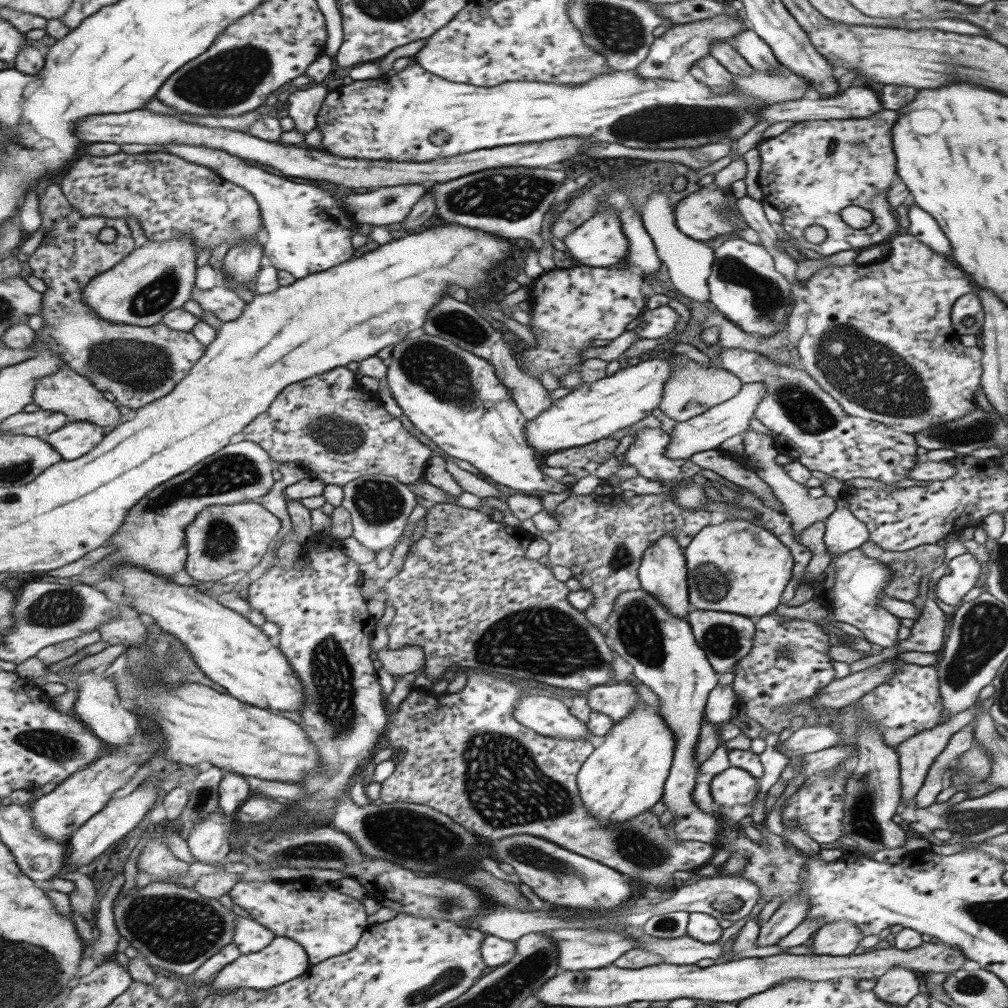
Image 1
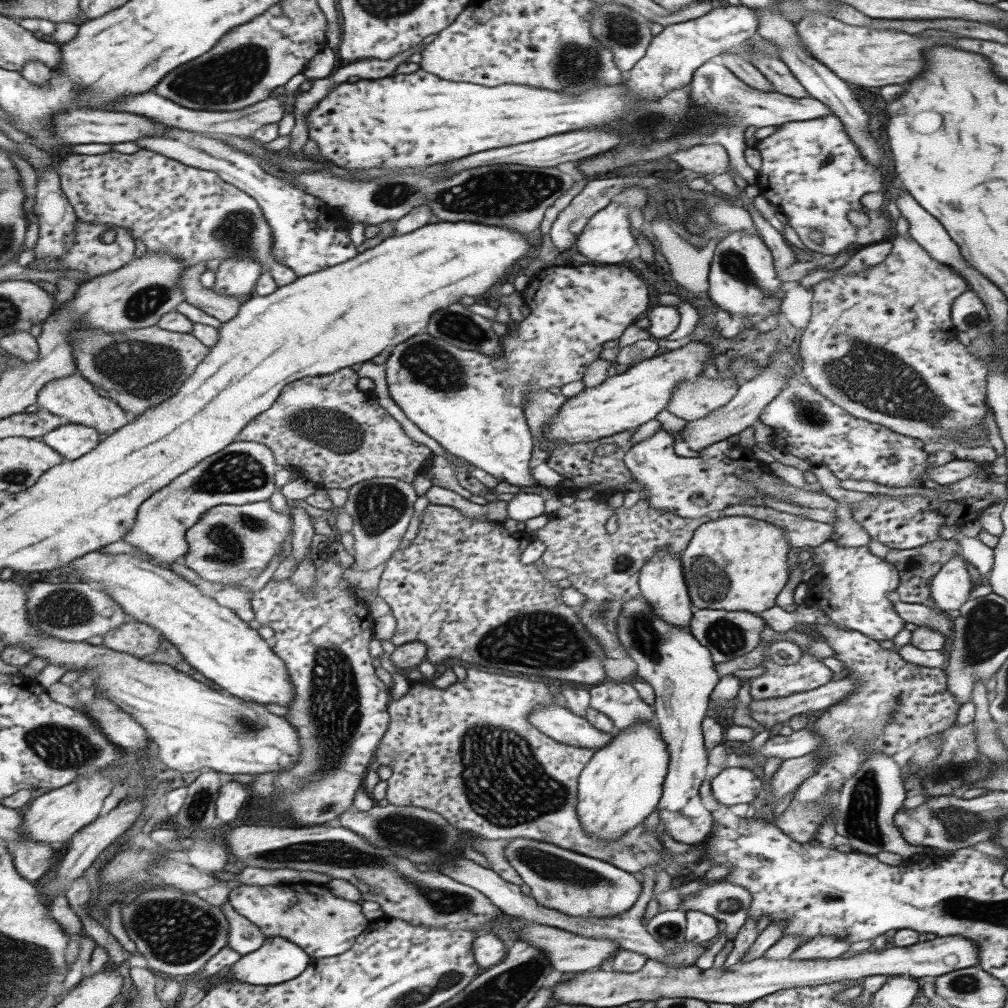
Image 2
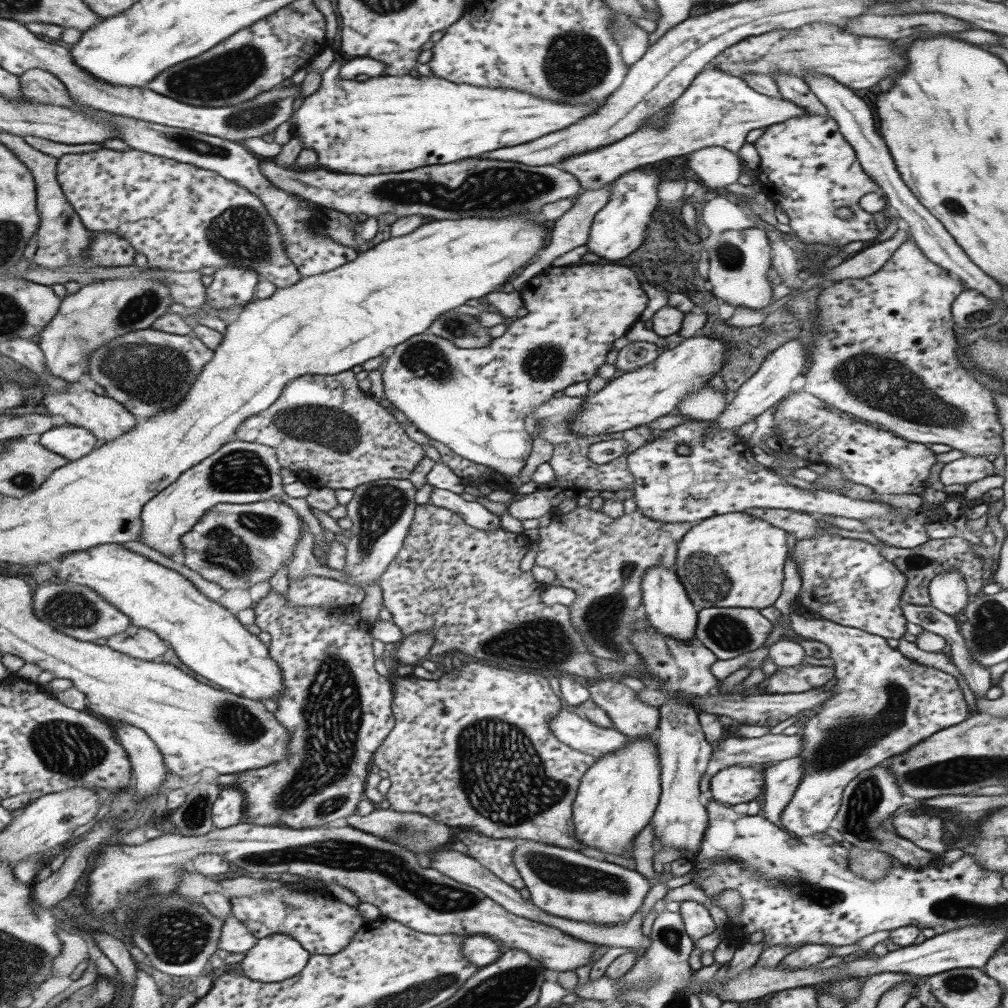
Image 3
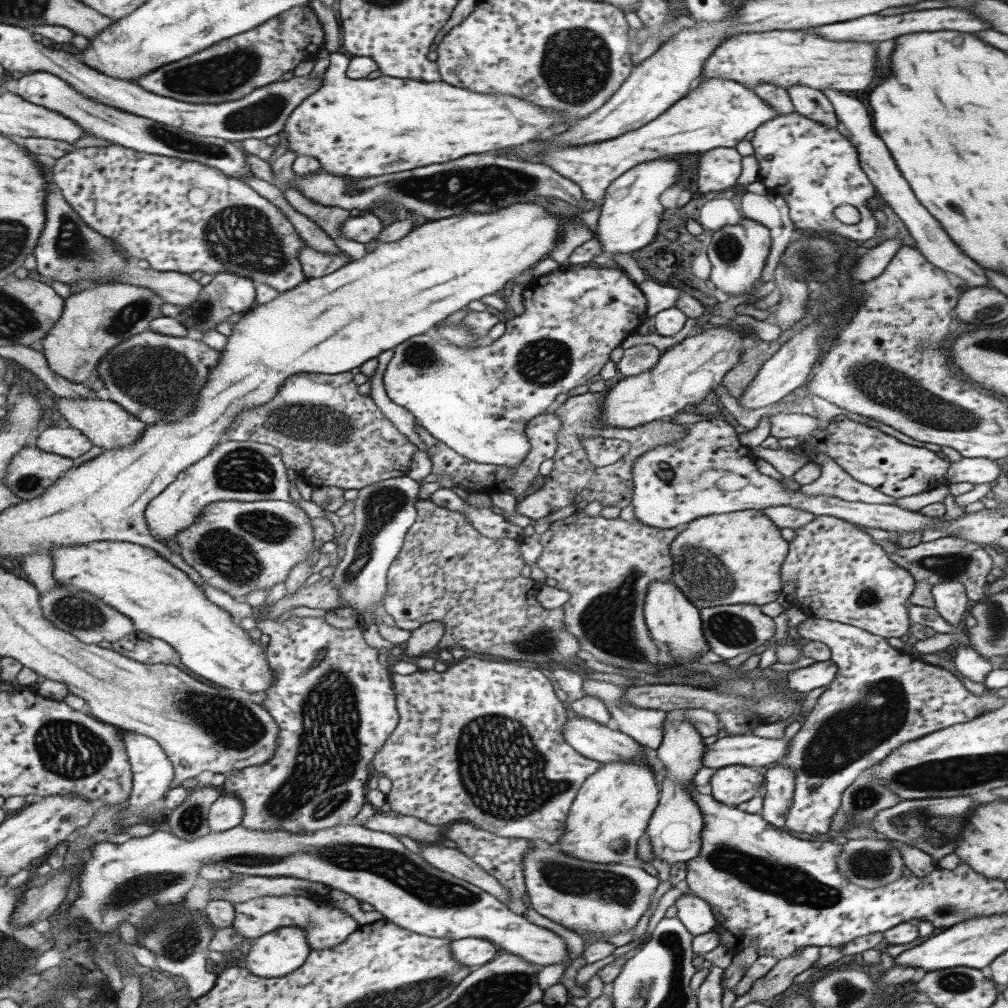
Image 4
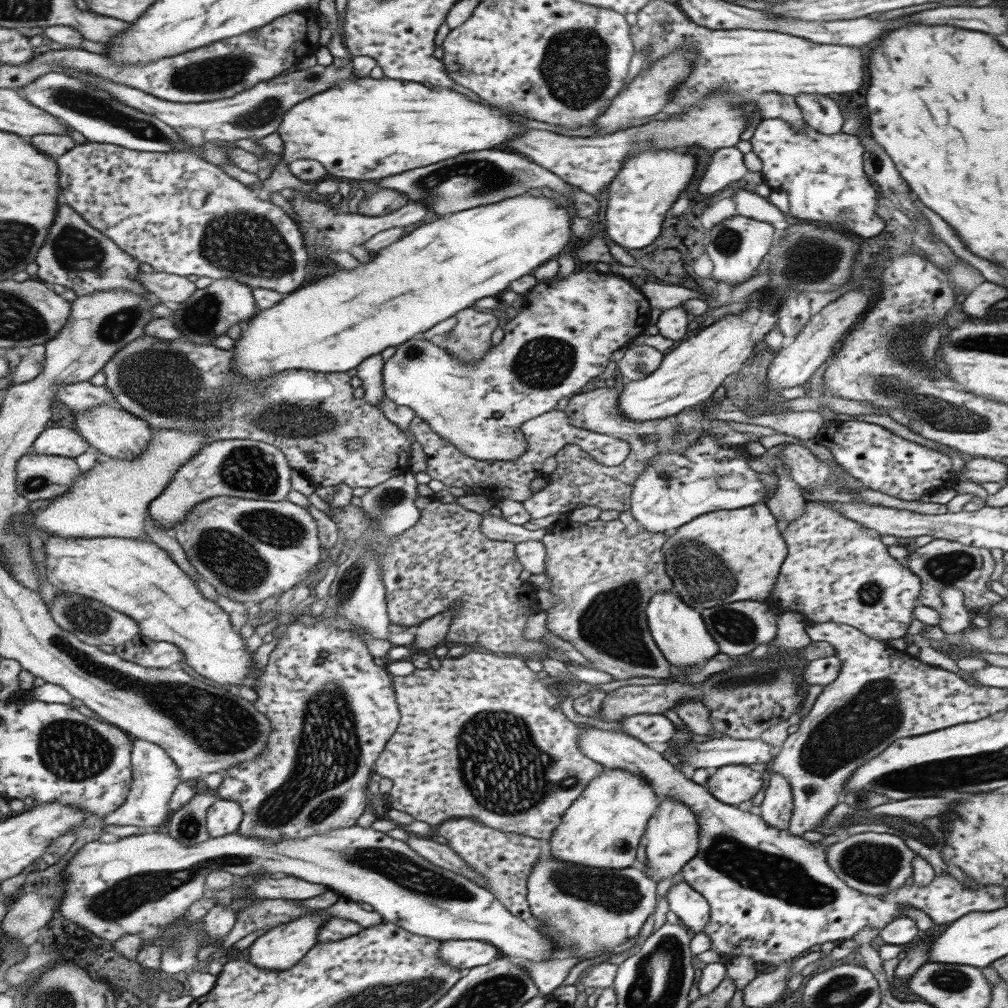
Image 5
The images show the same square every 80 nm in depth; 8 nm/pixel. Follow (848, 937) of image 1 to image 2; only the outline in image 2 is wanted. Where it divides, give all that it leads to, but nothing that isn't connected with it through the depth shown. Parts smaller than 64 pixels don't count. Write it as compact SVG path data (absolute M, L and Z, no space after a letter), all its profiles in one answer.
M817 935L803 941L790 955L795 960L833 959L849 950L845 939L835 939L829 935Z

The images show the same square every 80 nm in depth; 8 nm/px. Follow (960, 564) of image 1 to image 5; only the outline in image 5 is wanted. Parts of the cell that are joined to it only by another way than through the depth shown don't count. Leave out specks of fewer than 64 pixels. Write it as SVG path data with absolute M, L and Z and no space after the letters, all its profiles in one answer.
M953 587L939 590L939 598L942 599L942 606L938 610L939 630L945 634L957 634L971 627L969 612L963 606L963 596L959 591Z

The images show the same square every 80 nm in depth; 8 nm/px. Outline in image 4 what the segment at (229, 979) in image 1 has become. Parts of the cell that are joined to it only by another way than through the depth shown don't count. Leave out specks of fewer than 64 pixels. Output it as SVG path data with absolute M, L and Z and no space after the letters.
M285 926L256 940L248 953L246 967L262 977L284 977L299 971L312 955L305 930Z

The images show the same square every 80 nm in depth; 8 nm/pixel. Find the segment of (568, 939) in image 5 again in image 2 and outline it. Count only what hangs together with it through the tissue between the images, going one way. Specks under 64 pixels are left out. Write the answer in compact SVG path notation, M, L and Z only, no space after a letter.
M509 839L504 855L522 882L529 886L529 896L537 904L567 916L601 918L620 915L629 910L642 889L637 875L622 871L604 860L539 840Z

